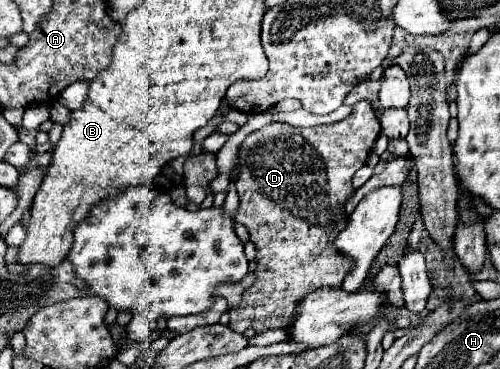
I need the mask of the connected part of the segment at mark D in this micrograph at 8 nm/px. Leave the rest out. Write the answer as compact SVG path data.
M357 102L353 106L353 112L345 120L341 120L337 124L313 126L313 128L295 128L295 126L285 124L285 122L273 122L273 124L257 130L257 132L251 132L245 138L245 142L241 144L241 152L239 152L241 172L237 176L237 194L239 194L241 204L239 204L235 220L239 224L247 226L247 230L251 234L251 240L257 246L257 266L259 266L259 270L257 270L255 284L243 292L241 304L237 308L229 308L229 318L231 318L229 326L231 326L231 330L235 330L235 332L239 332L239 334L245 336L247 330L253 330L255 334L261 334L261 332L271 330L271 328L283 328L287 324L287 318L291 318L291 310L295 310L295 298L301 298L303 294L307 294L307 292L311 292L315 288L321 288L321 286L337 286L337 288L341 286L343 278L347 276L347 262L343 262L343 258L339 258L339 254L335 254L335 246L331 246L331 242L335 240L335 234L339 234L339 230L343 230L343 224L345 224L345 218L341 216L341 212L343 212L343 202L353 194L351 178L353 178L353 174L359 168L365 166L367 156L369 156L369 152L371 152L377 136L379 136L379 120L377 120L371 104L369 102Z

